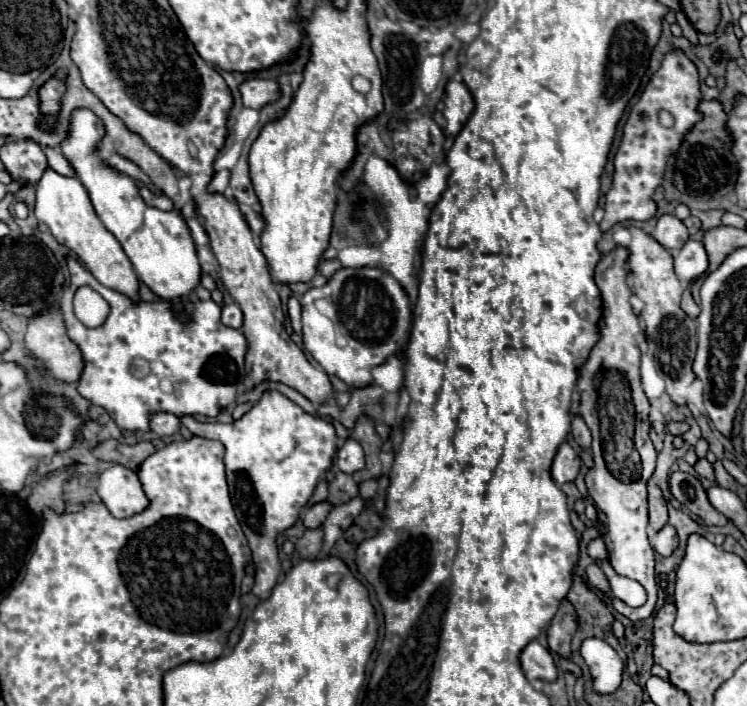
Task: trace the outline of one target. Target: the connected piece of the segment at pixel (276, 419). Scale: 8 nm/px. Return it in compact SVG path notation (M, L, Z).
M267 391L251 411L231 425L201 423L193 415L181 415L179 419L193 435L225 443L225 471L231 501L253 551L253 593L259 599L267 599L281 573L277 535L297 523L319 477L331 467L339 441L337 433L331 423L307 415L277 391Z

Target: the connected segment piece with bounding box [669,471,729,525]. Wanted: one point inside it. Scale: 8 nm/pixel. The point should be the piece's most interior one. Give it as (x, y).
(687, 489)

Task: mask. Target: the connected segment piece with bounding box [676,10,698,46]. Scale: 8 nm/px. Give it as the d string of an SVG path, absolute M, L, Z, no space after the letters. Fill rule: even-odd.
M682 10L676 12L676 21L682 29L682 34L691 42L693 46L697 46L698 32L695 30Z

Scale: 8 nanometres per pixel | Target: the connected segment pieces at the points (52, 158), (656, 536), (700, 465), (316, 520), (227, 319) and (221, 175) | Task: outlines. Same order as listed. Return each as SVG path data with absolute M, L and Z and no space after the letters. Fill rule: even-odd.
M47 147L47 161L49 161L49 167L55 169L57 173L61 173L65 177L77 177L77 173L73 173L73 167L69 165L69 161L65 161L65 155L59 153L57 149Z
M665 525L661 531L651 533L651 545L659 555L671 557L673 551L677 549L677 545L679 545L679 537L677 537L675 527L673 525Z
M699 459L695 463L695 471L699 473L699 477L709 479L709 481L715 481L715 471L713 471L713 467L711 467L711 463L707 459Z
M321 501L321 503L315 503L313 507L309 507L305 513L303 513L303 523L305 527L319 527L325 517L329 515L329 511L333 509L333 505L329 501Z
M237 303L225 305L225 307L223 307L223 315L221 315L221 321L223 321L227 327L233 327L233 329L241 329L241 325L243 325L243 313L241 313L239 305L237 305Z
M219 171L213 175L213 179L207 185L209 193L223 193L229 185L229 171Z

